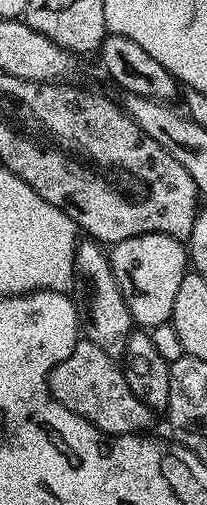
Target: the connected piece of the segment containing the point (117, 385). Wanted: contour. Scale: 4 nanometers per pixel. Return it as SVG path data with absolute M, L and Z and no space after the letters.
M85 337L79 338L77 345L51 369L48 376L52 397L64 409L72 409L84 421L88 421L95 429L106 437L121 437L135 434L134 419L130 410L139 406L138 398L128 389L128 381L124 377L121 366L115 356L104 353L100 345Z

